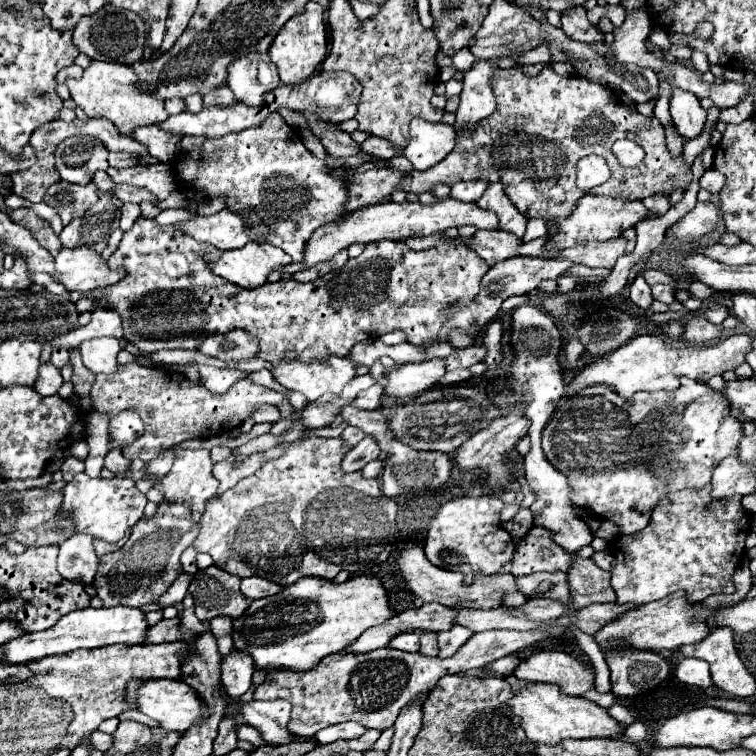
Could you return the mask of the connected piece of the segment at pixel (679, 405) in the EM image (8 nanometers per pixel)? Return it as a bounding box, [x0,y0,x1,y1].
[543,376,743,536]

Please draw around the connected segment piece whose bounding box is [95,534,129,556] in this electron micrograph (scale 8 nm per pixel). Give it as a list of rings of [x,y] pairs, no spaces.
[[[125,534],[119,542],[115,542],[115,544],[105,544],[105,542],[95,542],[95,552],[99,554],[99,556],[103,556],[103,554],[109,554],[109,552],[115,552],[115,550],[119,550],[123,544],[125,544],[125,540],[127,540],[127,536],[129,534]]]

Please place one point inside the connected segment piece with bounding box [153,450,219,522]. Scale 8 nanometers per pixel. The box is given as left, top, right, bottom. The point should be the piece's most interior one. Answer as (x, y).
(190, 481)

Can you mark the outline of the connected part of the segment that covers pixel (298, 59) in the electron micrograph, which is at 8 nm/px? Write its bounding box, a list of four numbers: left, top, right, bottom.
[267,2,327,84]

